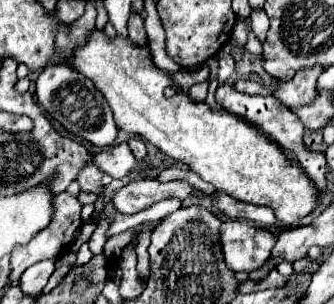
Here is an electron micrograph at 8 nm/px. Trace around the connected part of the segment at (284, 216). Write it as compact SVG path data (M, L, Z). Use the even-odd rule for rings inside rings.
M95 30L87 44L75 50L69 62L95 82L121 130L139 134L143 140L147 138L163 154L185 162L217 190L241 202L273 208L277 220L285 226L297 226L317 206L317 190L305 172L297 168L297 162L289 160L273 140L263 138L235 114L191 102L165 72L153 66L149 48L133 46L121 36L109 40L105 32ZM169 88L177 92L165 98L165 90Z

